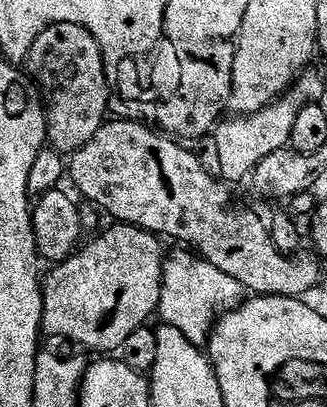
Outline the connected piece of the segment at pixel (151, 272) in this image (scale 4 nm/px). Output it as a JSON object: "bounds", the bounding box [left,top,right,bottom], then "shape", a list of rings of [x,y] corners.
{"bounds":[41,224,165,356],"shape":[[[111,224],[100,238],[93,239],[64,262],[52,265],[41,282],[42,333],[68,338],[87,350],[96,350],[99,356],[118,351],[119,345],[159,309],[165,261],[162,244],[147,230]]]}

